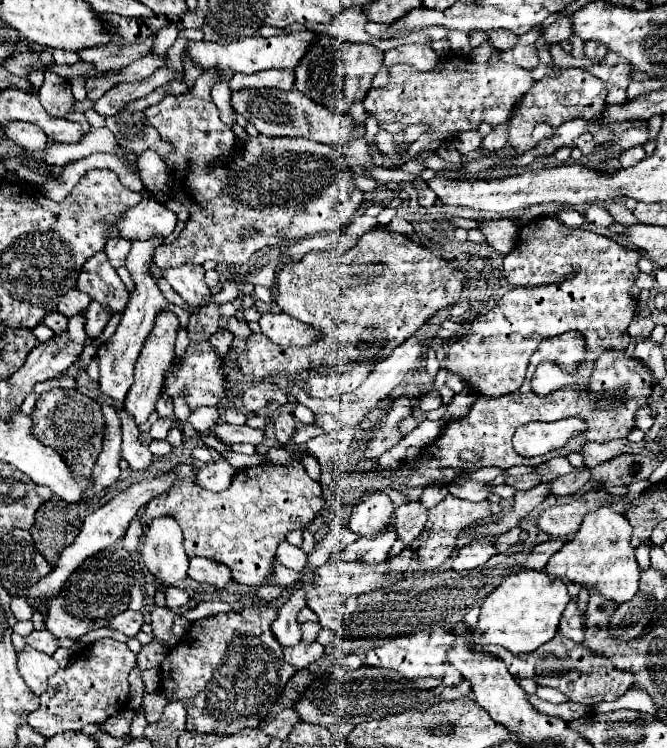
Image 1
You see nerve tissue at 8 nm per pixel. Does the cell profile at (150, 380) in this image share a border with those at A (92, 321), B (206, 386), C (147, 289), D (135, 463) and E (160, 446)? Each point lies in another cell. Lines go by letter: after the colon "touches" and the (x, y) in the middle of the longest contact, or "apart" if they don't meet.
A: apart
B: touches (167, 374)
C: touches (145, 340)
D: touches (130, 414)
E: apart

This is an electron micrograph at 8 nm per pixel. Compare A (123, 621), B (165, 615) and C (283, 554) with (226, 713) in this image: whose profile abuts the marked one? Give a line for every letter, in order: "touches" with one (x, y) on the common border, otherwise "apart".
A: apart
B: touches (175, 646)
C: apart

